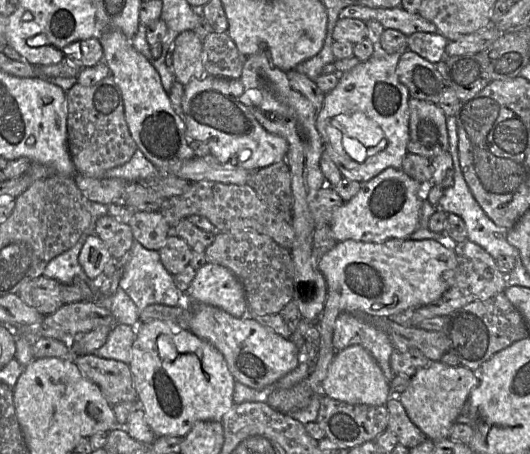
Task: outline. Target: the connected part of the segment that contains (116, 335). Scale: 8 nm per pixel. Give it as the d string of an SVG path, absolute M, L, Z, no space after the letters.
M126 324L115 325L105 344L94 355L128 364L132 360L132 345L136 337L134 327Z

